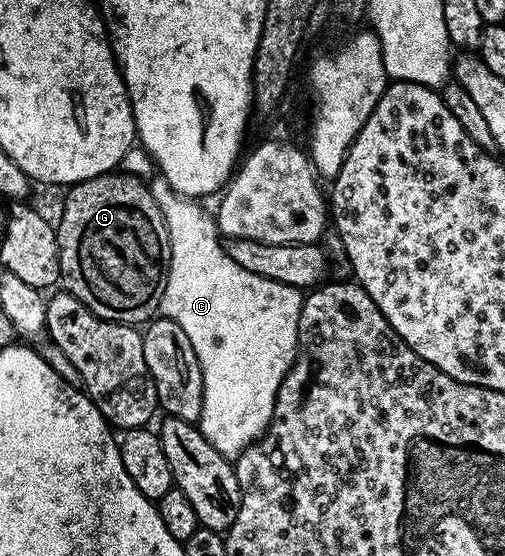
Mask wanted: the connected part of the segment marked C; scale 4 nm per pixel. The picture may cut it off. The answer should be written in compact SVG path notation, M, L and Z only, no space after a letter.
M161 176L149 179L148 185L164 216L170 241L170 266L166 269L166 287L158 308L161 317L176 320L176 324L184 328L198 357L202 373L202 411L196 425L216 452L234 460L257 442L274 420L278 389L298 356L298 325L304 294L294 286L285 286L256 276L256 272L248 272L248 268L240 268L240 264L228 256L215 215L211 211L209 214L201 201L175 194L168 180Z

